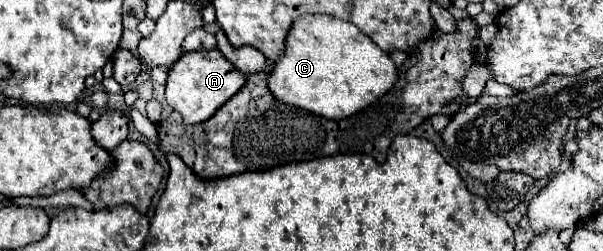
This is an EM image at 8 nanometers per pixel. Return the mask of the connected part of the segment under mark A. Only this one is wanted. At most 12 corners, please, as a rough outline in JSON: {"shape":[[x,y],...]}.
{"shape":[[219,49],[169,69],[165,101],[207,121],[245,85]]}

